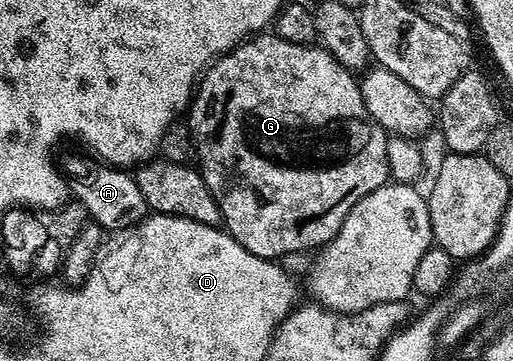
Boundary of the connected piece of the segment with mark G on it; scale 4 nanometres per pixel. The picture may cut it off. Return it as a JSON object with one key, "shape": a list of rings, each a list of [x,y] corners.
{"shape":[[[263,31],[251,36],[241,45],[235,45],[229,53],[221,54],[201,74],[188,106],[189,113],[188,128],[197,153],[196,165],[208,191],[212,191],[220,207],[222,225],[226,232],[236,239],[236,243],[240,243],[240,247],[252,251],[252,255],[257,257],[282,259],[278,257],[286,257],[289,253],[306,253],[309,249],[321,250],[329,245],[331,239],[340,231],[348,211],[352,211],[354,204],[364,199],[364,195],[387,184],[390,177],[390,160],[386,146],[388,134],[374,122],[372,115],[368,115],[368,107],[364,107],[361,84],[351,70],[336,63],[330,52],[317,44],[288,43],[277,37],[273,31]]]}

